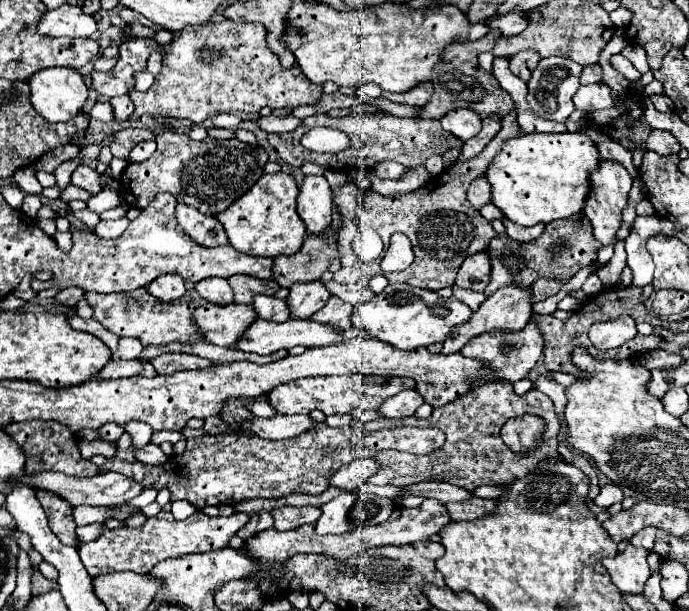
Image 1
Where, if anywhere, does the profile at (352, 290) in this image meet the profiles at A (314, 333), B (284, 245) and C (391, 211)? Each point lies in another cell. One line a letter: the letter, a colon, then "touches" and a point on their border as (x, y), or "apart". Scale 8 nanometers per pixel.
A: apart
B: apart
C: touches (349, 283)

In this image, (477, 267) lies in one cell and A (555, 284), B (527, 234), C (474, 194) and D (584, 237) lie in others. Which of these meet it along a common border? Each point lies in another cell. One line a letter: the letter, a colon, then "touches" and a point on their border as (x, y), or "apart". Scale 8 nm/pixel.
A: apart
B: apart
C: apart
D: touches (490, 270)

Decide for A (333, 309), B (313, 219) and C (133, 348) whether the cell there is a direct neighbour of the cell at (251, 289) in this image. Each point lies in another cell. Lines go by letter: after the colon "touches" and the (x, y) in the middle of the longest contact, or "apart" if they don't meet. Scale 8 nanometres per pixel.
A: apart
B: apart
C: apart

